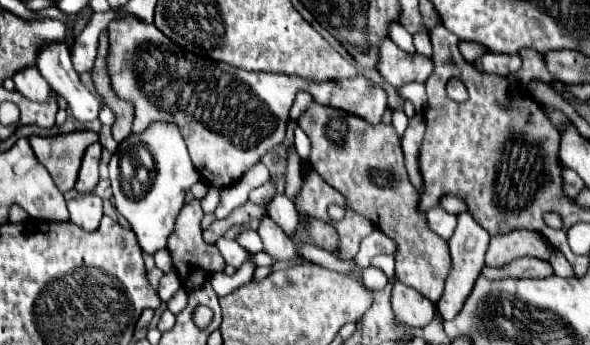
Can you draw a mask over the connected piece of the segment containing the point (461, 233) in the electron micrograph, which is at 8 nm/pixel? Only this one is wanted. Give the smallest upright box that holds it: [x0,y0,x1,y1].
[437,214,491,320]

